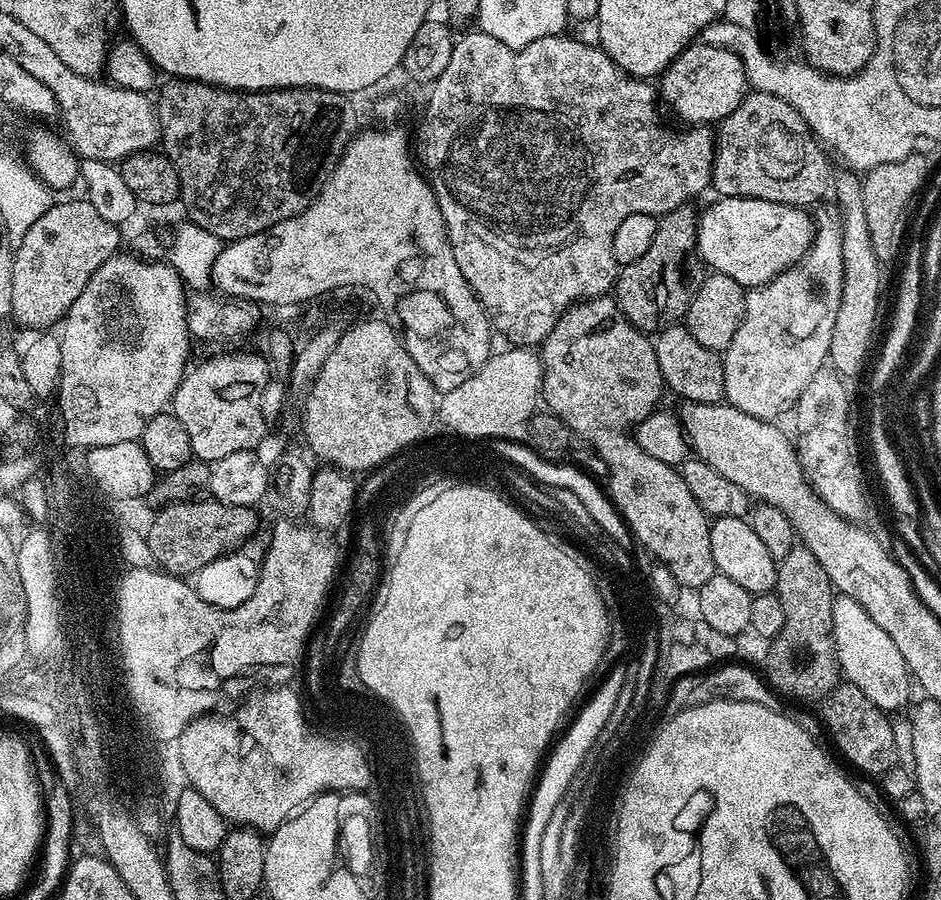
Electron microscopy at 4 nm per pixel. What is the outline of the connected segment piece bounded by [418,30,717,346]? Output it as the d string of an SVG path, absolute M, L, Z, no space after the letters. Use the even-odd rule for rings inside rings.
M473 30L457 39L454 54L450 54L450 63L446 65L446 70L442 70L442 74L438 74L436 81L430 85L429 92L432 93L428 96L428 109L424 112L424 137L420 140L418 160L442 210L452 253L466 282L480 300L480 305L484 307L489 324L499 335L501 332L509 340L507 343L512 346L543 345L550 330L554 330L562 314L569 308L583 301L593 300L596 296L609 295L613 291L618 275L618 265L614 258L614 230L618 230L622 218L630 218L632 212L662 218L667 212L673 212L675 208L681 208L692 202L695 196L709 191L712 183L717 141L713 129L708 126L688 126L683 129L684 133L680 133L663 128L659 118L656 117L657 89L653 85L651 88L648 85L651 83L647 79L633 78L617 68L615 62L604 53L603 48L592 44L587 44L584 40L571 40L568 34L561 34L538 38L538 42L530 42L530 46L511 52L502 42L498 42L498 38L490 38L490 34ZM508 64L516 68L516 88L512 88L508 104L516 108L516 104L528 104L528 100L536 96L536 104L540 104L536 112L548 112L548 116L552 116L552 112L556 112L556 116L560 116L560 112L568 112L568 120L572 120L572 140L568 140L568 136L564 136L564 140L552 140L552 136L548 136L548 140L532 140L532 152L528 152L528 140L496 140L496 148L492 148L492 136L496 136L496 132L492 132L492 124L496 124L496 120L488 120L484 128L456 128L456 108L460 108L460 124L476 124L476 116L480 116L480 112L488 116L488 68L496 68L496 72L504 68L504 72L508 72ZM520 84L528 84L528 88L520 92Z

